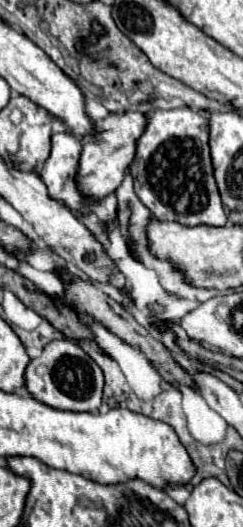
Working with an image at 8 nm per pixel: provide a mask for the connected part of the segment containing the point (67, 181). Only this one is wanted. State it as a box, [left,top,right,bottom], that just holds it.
[40,133,102,215]

